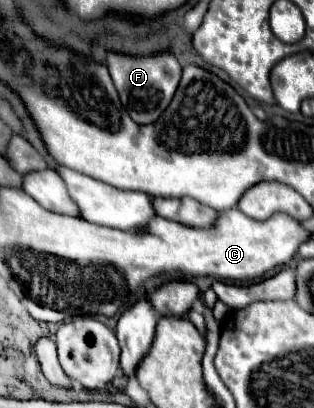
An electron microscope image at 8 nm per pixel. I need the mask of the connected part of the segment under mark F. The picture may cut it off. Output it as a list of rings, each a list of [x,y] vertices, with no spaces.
[[[109,53],[107,67],[123,107],[127,109],[129,117],[139,125],[155,123],[161,117],[161,113],[171,103],[181,79],[181,65],[171,53],[163,53],[159,57],[125,57],[117,53]]]

